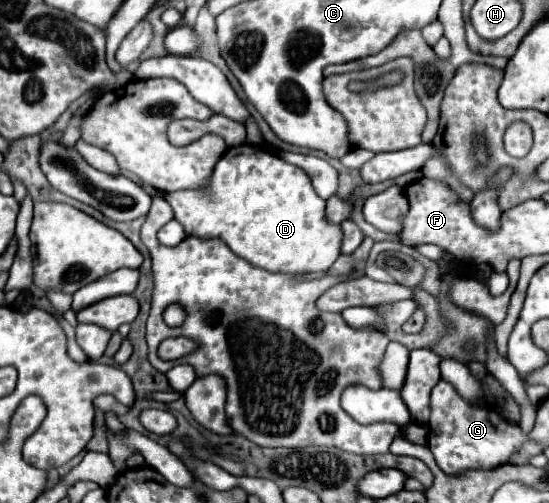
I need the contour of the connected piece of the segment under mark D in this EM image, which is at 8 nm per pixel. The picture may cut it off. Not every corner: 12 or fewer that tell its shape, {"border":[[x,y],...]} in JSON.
{"border":[[251,143],[207,193],[165,195],[187,235],[271,273],[327,273],[341,227],[307,173]]}

